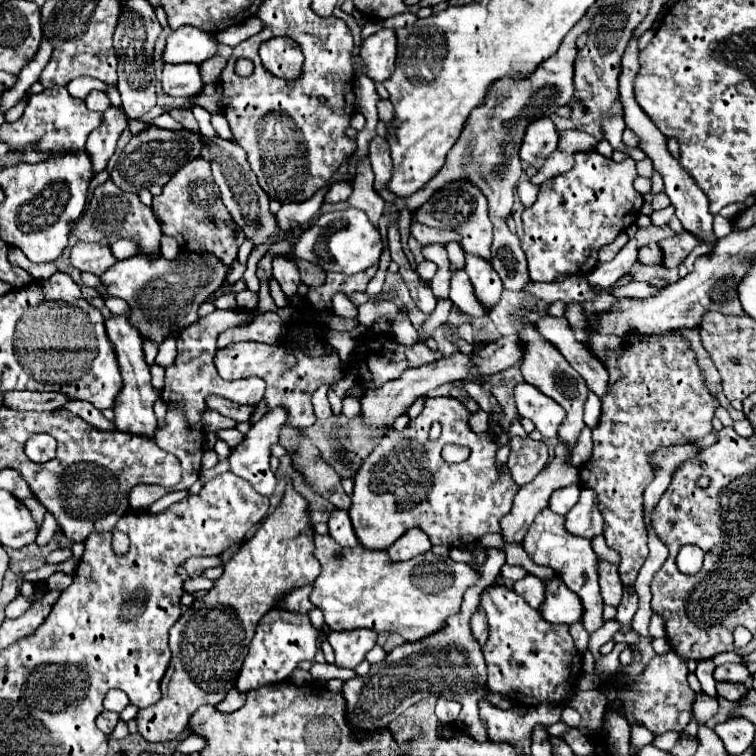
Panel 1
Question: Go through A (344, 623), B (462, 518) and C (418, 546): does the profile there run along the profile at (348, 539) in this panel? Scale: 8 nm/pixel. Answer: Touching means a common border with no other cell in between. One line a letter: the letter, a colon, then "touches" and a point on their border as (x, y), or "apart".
A: touches (341, 544)
B: touches (353, 527)
C: apart

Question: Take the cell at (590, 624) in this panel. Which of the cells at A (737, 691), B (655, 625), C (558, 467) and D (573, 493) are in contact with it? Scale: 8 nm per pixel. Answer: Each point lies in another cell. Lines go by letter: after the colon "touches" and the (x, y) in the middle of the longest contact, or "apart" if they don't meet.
A: apart
B: apart
C: touches (532, 522)
D: touches (555, 512)

